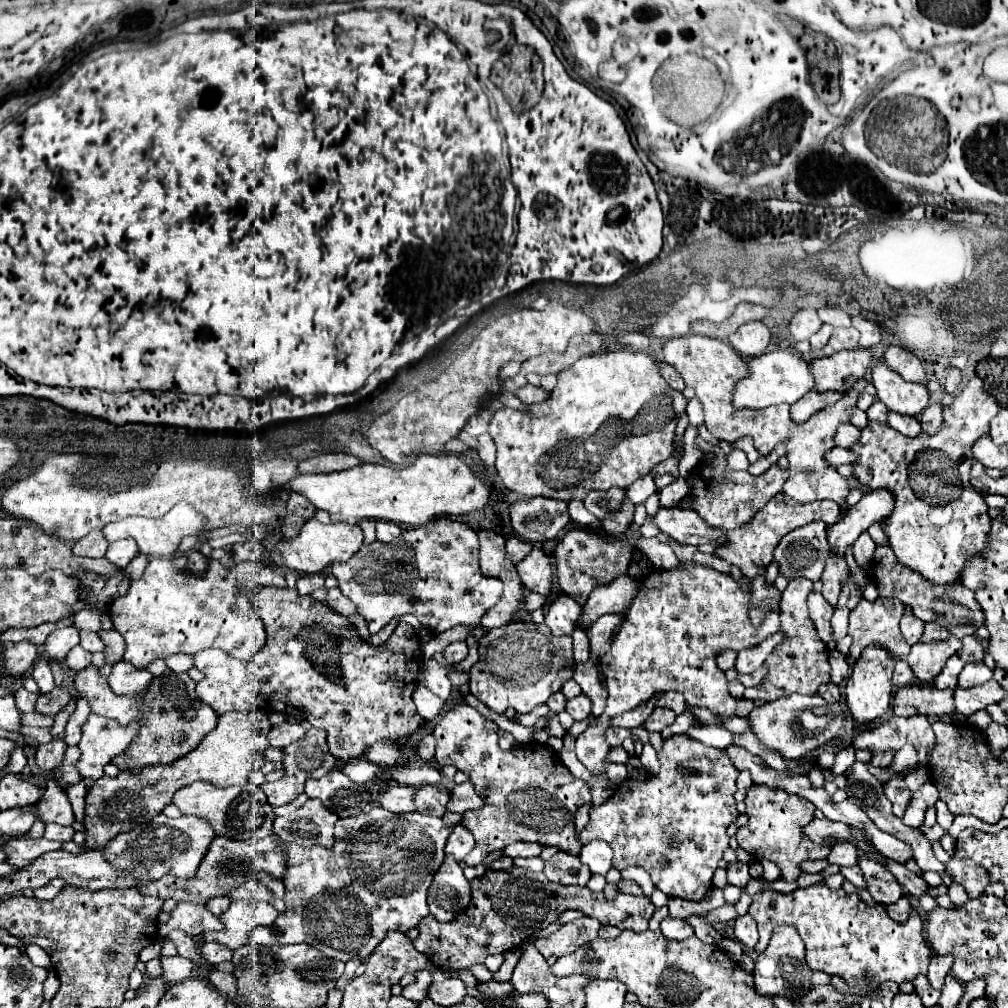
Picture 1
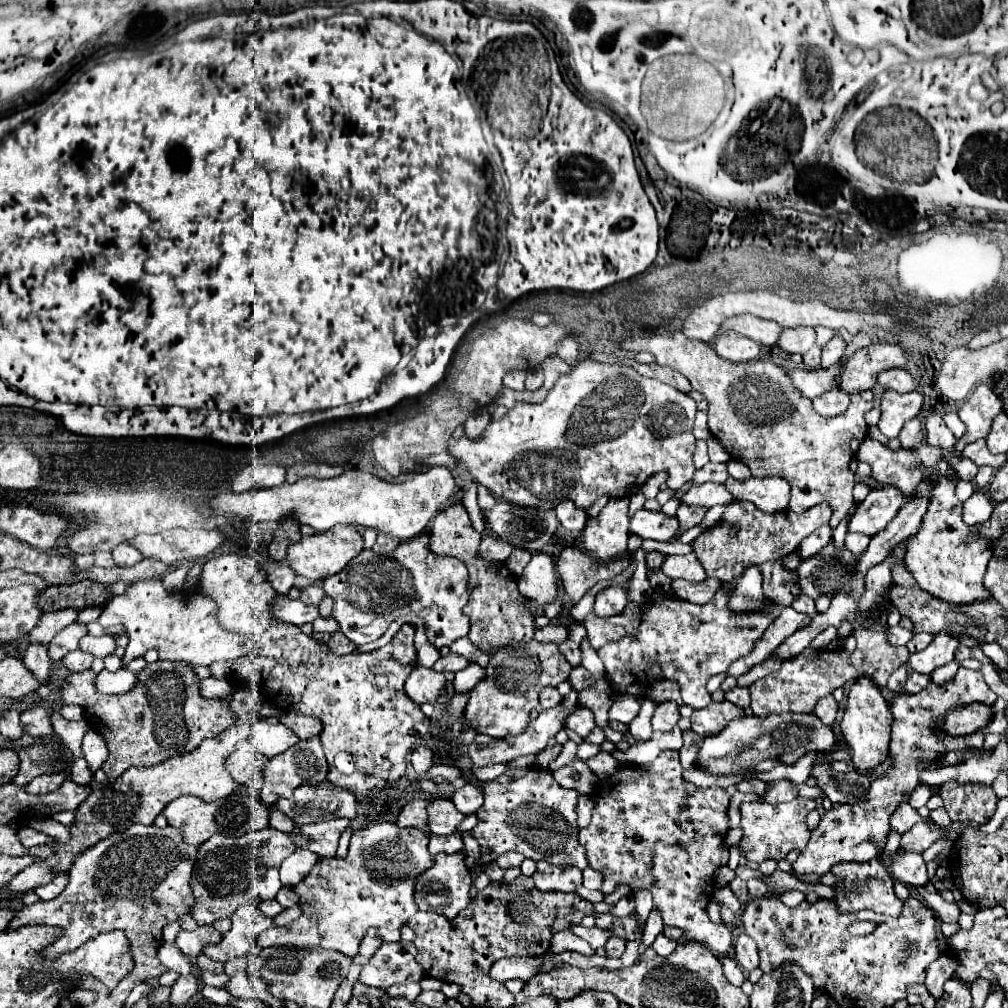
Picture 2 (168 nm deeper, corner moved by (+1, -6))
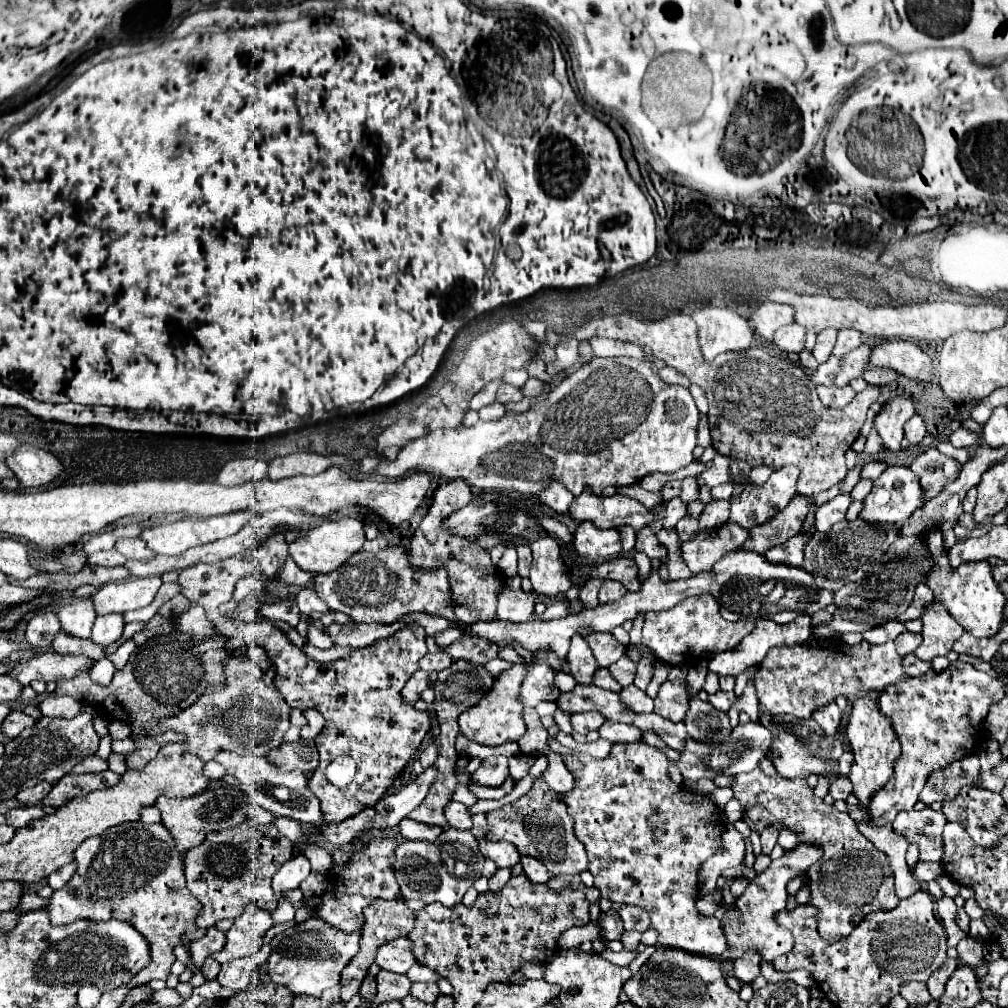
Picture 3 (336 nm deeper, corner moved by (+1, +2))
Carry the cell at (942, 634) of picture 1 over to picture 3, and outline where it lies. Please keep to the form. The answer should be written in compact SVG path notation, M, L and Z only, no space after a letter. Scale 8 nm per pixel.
M903 633L895 639L895 647L897 647L897 653L901 657L905 657L907 653L913 653L913 649L917 649L921 643L921 635L919 633Z

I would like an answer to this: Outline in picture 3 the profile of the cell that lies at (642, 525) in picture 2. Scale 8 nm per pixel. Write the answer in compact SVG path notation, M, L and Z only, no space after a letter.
M583 489L579 497L571 503L571 519L577 523L591 521L599 529L615 529L621 525L631 525L633 529L643 529L651 525L653 517L647 507L643 507L639 501L625 497L625 495L595 495L589 489Z

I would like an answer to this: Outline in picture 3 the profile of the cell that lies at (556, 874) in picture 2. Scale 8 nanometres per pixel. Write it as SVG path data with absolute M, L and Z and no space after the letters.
M521 857L521 865L523 865L525 877L531 879L533 883L547 883L551 879L545 865L541 861L535 861L533 857Z

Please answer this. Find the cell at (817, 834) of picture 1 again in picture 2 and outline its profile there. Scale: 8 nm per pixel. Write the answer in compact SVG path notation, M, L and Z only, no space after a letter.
M959 667L957 675L945 683L935 685L929 683L921 693L917 695L899 695L891 703L893 713L893 731L891 731L891 759L895 765L881 777L871 783L871 789L867 793L867 799L855 805L841 805L837 809L827 811L819 825L811 831L807 847L801 851L799 859L793 863L793 869L797 873L819 873L825 875L833 865L841 861L869 861L877 857L877 851L885 847L885 839L889 833L889 815L897 809L901 801L907 801L911 791L921 783L919 771L925 769L917 761L919 759L933 759L939 753L947 753L945 747L937 741L937 737L931 733L931 727L939 723L939 719L945 715L945 711L965 705L965 703L985 703L993 705L997 701L997 695L987 687L983 681L981 671Z

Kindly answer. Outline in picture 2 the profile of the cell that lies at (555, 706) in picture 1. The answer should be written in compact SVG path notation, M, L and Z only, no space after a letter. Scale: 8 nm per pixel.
M547 687L547 689L543 689L543 691L539 693L539 703L541 703L543 709L551 709L551 707L559 705L561 701L563 701L563 697L561 697L559 691L553 689L553 687Z

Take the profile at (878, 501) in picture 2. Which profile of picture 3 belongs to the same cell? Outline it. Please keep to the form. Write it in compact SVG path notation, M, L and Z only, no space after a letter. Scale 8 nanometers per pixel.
M887 467L875 481L873 489L865 499L865 509L861 511L861 519L865 521L879 521L879 523L905 523L919 507L923 507L927 501L919 479L915 473L911 473L909 467Z

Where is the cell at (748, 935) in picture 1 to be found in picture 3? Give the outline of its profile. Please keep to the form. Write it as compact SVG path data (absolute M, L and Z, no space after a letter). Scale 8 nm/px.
M747 951L741 959L733 963L733 975L743 983L743 985L753 985L757 975L761 973L761 957L759 953Z

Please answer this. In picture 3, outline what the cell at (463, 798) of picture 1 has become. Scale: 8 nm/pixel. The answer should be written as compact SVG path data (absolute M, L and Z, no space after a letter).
M507 761L497 763L497 765L489 765L489 763L481 763L481 767L473 773L471 781L479 783L479 785L489 785L489 787L499 787L505 783L505 779L509 777L509 767Z

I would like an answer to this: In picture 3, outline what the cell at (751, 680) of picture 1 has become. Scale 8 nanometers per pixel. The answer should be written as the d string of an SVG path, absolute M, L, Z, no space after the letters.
M717 691L715 695L709 695L709 703L715 705L715 709L719 709L719 711L729 711L733 701L735 701L735 693L723 693L723 691Z

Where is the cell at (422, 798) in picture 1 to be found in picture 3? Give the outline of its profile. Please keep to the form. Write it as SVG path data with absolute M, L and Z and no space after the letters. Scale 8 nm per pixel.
M451 801L447 805L447 809L445 809L445 817L447 817L449 827L455 827L455 829L461 829L461 831L469 831L473 827L471 813L469 813L469 809L463 803Z

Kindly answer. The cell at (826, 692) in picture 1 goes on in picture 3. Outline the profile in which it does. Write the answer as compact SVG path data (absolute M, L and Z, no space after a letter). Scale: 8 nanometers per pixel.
M831 703L831 705L825 705L825 707L821 707L821 709L817 709L815 713L813 713L813 719L819 723L819 727L825 731L825 733L829 733L829 735L835 735L837 733L837 729L839 729L839 723L841 723L841 709L835 705L835 703Z

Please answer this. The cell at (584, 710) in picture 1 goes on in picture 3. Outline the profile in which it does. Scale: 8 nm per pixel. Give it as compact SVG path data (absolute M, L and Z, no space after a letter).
M591 711L591 713L573 713L573 717L571 717L573 729L581 735L587 735L589 731L599 731L603 723L605 723L605 717L601 713L595 713L595 711Z

